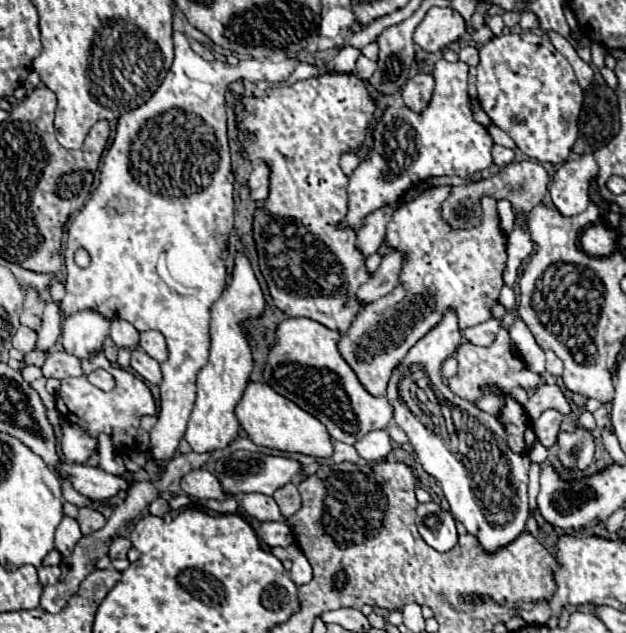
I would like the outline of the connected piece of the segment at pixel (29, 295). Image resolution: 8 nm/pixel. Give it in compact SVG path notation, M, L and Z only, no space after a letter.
M24 288L24 294L26 294L26 302L24 302L24 312L20 316L20 322L32 330L40 330L40 318L46 302L40 298L40 294L34 288Z

